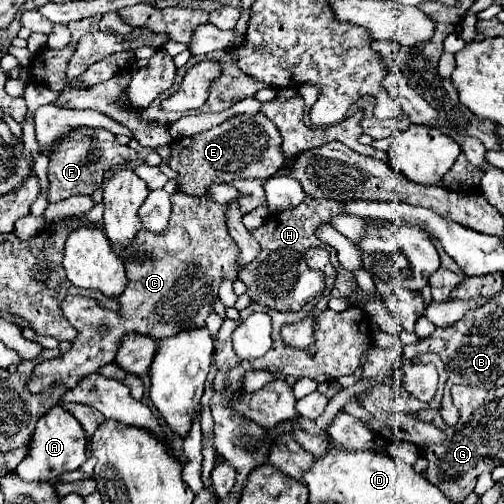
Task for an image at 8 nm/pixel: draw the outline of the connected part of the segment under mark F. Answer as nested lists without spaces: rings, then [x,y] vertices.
[[[75,128],[71,130],[71,134],[67,138],[61,140],[61,144],[55,148],[55,152],[49,156],[49,194],[47,200],[49,202],[59,202],[65,200],[69,196],[75,194],[93,194],[103,178],[107,170],[115,170],[127,162],[137,160],[137,152],[129,146],[121,146],[115,140],[115,134],[111,134],[105,128]]]

